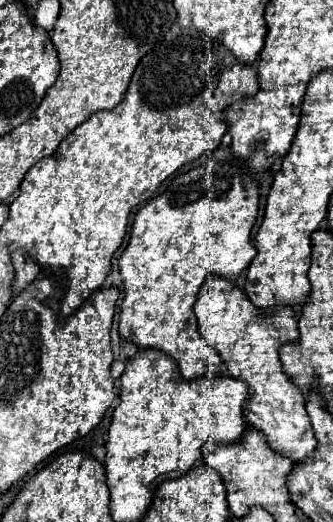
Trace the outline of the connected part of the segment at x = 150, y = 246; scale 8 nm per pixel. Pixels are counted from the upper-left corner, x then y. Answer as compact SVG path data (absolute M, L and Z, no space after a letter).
M224 135L222 143L198 157L198 161L184 165L176 171L166 191L148 201L134 219L126 249L118 259L124 299L120 305L118 335L142 349L160 349L178 363L180 375L186 381L222 375L222 361L214 347L198 331L194 303L198 291L210 273L236 281L256 255L250 243L250 229L258 215L258 185L234 161L230 153L230 137Z

